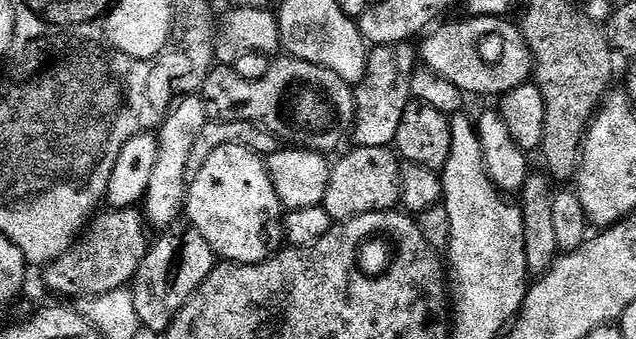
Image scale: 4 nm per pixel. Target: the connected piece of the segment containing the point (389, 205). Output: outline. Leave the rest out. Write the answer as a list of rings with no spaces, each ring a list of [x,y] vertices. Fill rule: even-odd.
[[[353,146],[349,155],[341,154],[340,160],[332,163],[330,185],[326,185],[326,197],[323,207],[334,221],[353,219],[375,211],[391,211],[400,203],[400,176],[402,163],[392,147],[358,147]]]

